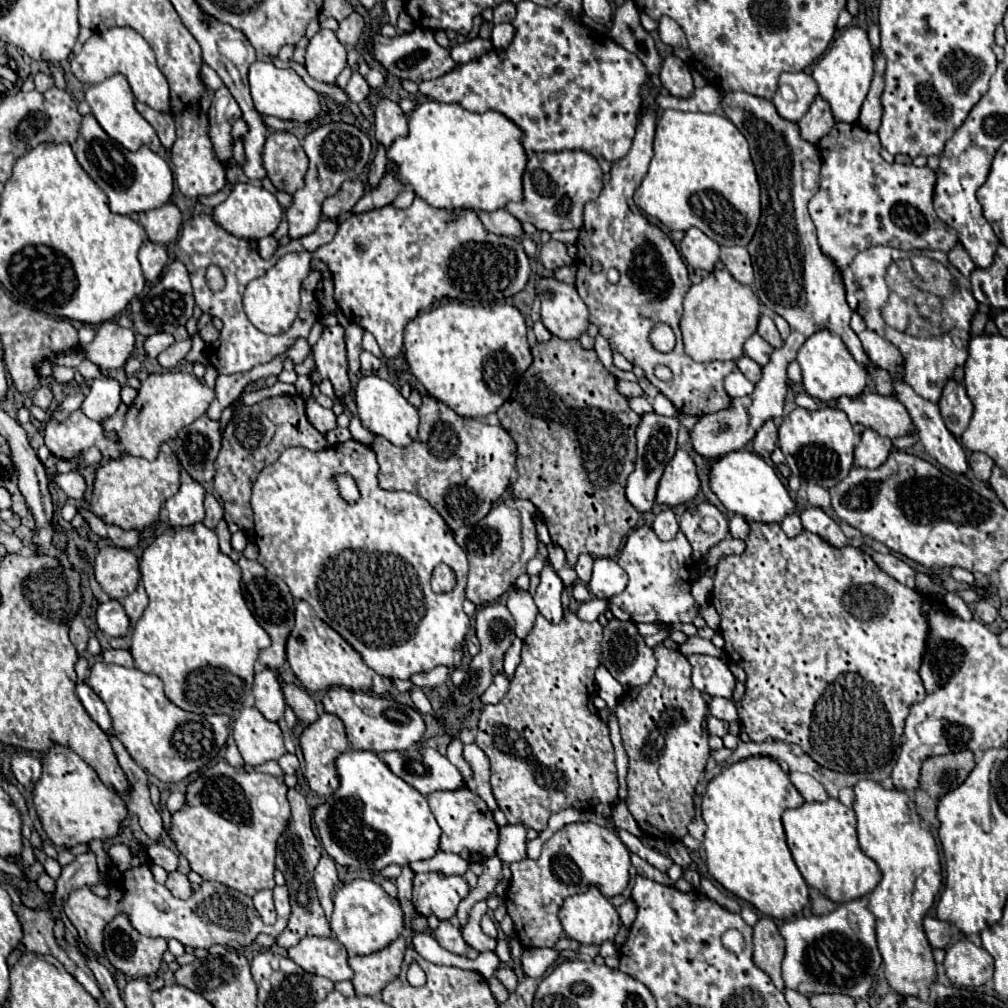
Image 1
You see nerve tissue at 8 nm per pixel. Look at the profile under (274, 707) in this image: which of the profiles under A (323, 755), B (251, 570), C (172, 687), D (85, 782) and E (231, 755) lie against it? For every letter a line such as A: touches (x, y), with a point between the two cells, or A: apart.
A: apart
B: touches (270, 667)
C: touches (252, 681)
D: apart
E: apart

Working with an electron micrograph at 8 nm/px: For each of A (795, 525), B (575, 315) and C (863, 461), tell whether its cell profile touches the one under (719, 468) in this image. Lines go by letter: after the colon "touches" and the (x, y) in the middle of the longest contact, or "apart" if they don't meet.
A: touches (787, 514)
B: apart
C: apart

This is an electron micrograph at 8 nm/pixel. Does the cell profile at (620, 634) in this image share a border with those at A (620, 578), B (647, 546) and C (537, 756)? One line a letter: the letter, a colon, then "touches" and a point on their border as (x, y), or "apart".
A: apart
B: touches (625, 620)
C: touches (600, 646)

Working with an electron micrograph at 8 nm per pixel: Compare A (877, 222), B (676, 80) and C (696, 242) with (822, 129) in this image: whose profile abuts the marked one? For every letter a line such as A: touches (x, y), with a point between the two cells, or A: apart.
A: touches (827, 134)
B: apart
C: apart

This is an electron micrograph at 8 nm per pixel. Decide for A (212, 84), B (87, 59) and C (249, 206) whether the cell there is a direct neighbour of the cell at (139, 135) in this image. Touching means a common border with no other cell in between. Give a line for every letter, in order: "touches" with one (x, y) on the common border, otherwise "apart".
A: apart
B: touches (113, 75)
C: apart

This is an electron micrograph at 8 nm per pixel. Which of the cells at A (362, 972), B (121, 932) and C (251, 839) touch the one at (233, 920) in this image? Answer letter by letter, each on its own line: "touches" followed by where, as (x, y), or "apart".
A: apart
B: touches (132, 926)
C: touches (229, 887)

